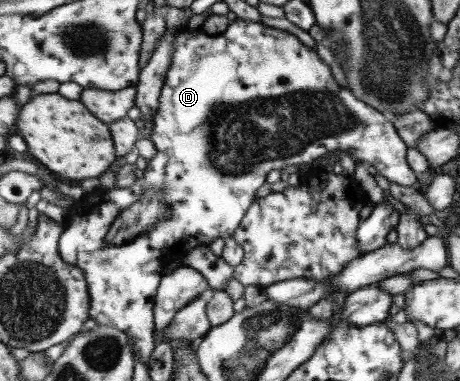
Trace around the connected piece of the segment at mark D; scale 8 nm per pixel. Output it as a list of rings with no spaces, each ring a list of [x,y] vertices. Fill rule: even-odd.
[[[237,18],[231,22],[226,32],[214,35],[210,35],[202,29],[196,31],[196,29],[190,27],[182,28],[179,36],[176,36],[175,39],[175,51],[171,69],[167,74],[167,84],[160,97],[159,112],[154,117],[153,132],[150,136],[150,140],[154,144],[157,153],[148,161],[143,176],[127,188],[112,188],[110,190],[105,189],[104,191],[86,193],[86,195],[68,209],[66,228],[59,241],[60,255],[64,258],[64,261],[80,266],[85,271],[91,290],[91,317],[98,325],[112,325],[128,333],[134,341],[134,351],[136,351],[136,357],[138,357],[140,363],[148,365],[152,361],[152,355],[154,355],[156,347],[158,347],[156,335],[154,335],[154,331],[157,330],[155,324],[155,301],[159,293],[161,281],[163,280],[166,264],[171,263],[177,258],[178,251],[189,253],[197,247],[209,246],[216,239],[232,238],[233,233],[241,226],[244,217],[247,216],[248,211],[257,201],[259,189],[266,183],[266,177],[268,177],[270,171],[276,171],[276,169],[281,170],[286,165],[310,164],[314,159],[316,160],[326,155],[328,151],[344,150],[350,153],[354,161],[358,160],[364,165],[373,165],[378,173],[388,179],[388,181],[392,181],[398,185],[404,185],[404,187],[414,187],[418,183],[418,174],[412,169],[407,158],[409,146],[400,137],[399,130],[391,117],[374,109],[367,102],[360,101],[350,88],[340,87],[334,81],[334,75],[332,75],[330,67],[320,56],[320,53],[312,51],[296,35],[282,29],[263,25],[262,22]],[[149,189],[161,189],[163,191],[163,197],[165,197],[166,202],[172,208],[172,217],[163,219],[161,222],[150,226],[147,230],[140,232],[140,235],[137,235],[136,238],[132,238],[122,245],[109,245],[106,237],[108,232],[111,231],[112,224],[115,224],[124,210],[128,210],[137,201],[140,201],[143,198],[143,193]]]

